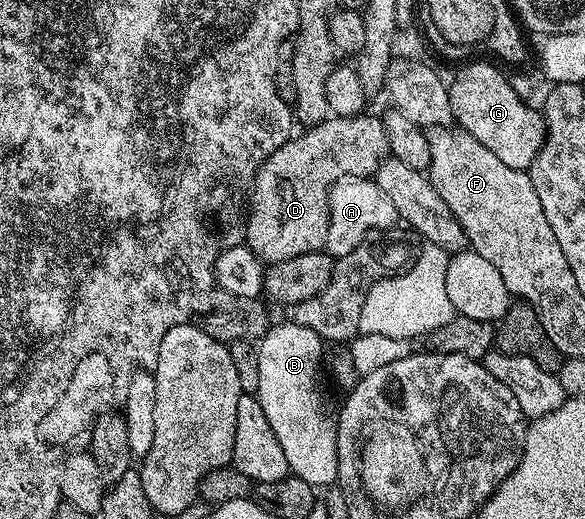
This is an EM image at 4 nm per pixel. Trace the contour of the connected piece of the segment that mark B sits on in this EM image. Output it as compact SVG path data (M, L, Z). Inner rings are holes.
M290 321L272 324L258 346L260 380L256 399L285 452L290 472L316 489L332 486L339 475L336 425L338 420L325 409L319 389L319 369L324 340L313 329Z

